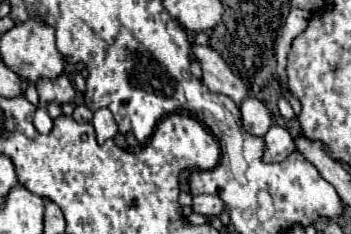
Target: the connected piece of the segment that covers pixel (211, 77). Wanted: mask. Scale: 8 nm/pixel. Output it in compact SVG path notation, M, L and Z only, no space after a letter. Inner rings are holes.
M193 45L193 55L201 63L203 69L203 83L215 91L215 93L225 93L227 97L233 99L233 103L241 105L247 99L247 85L239 75L231 71L231 67L221 59L221 55L211 49L211 47L199 47Z

